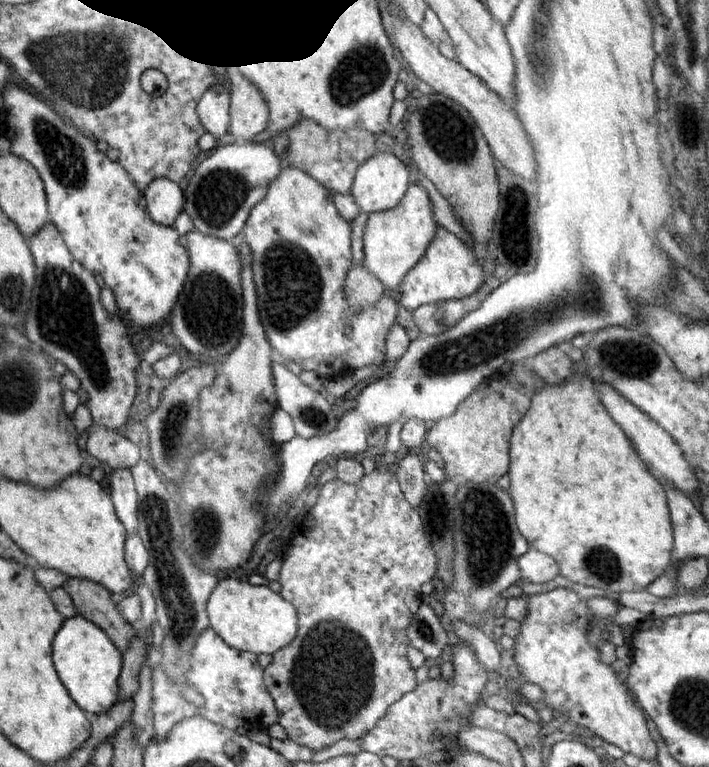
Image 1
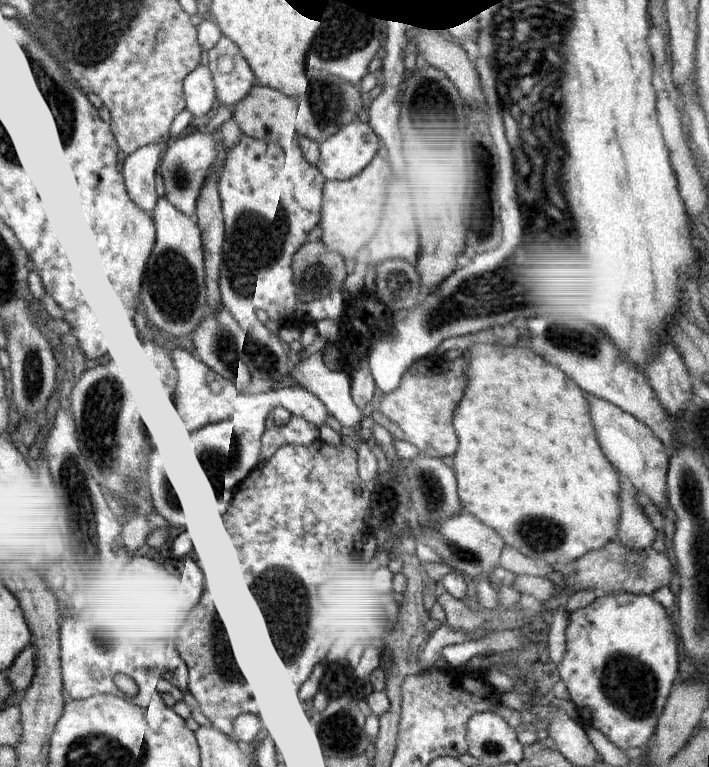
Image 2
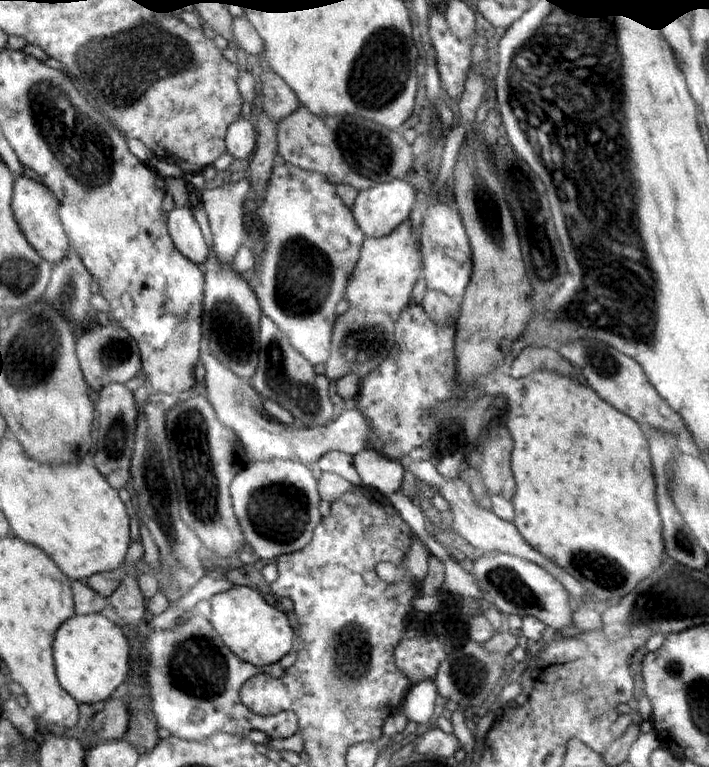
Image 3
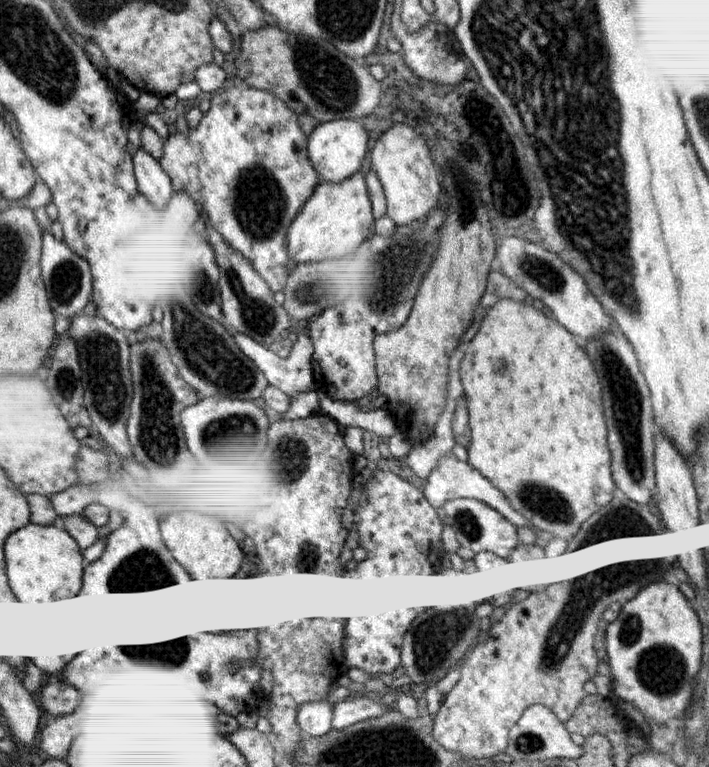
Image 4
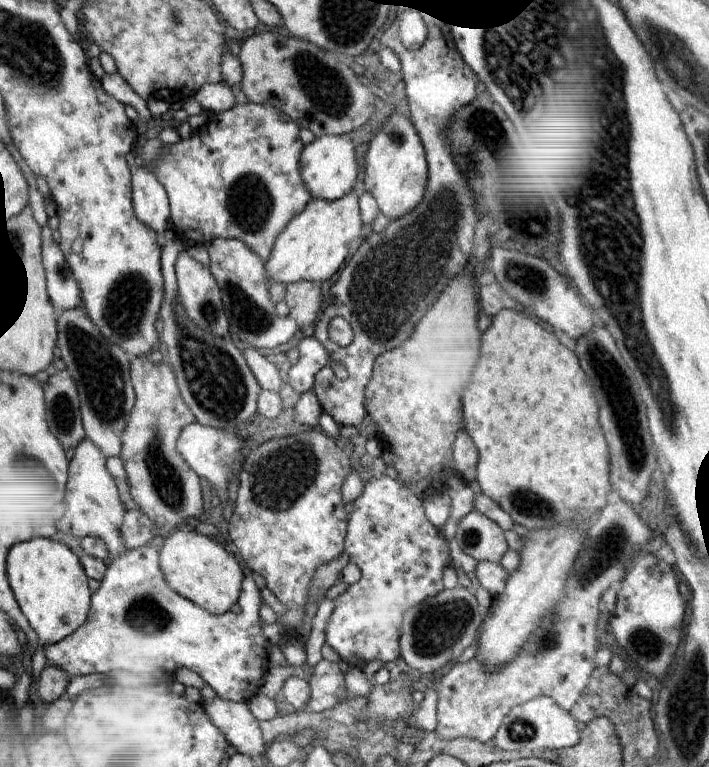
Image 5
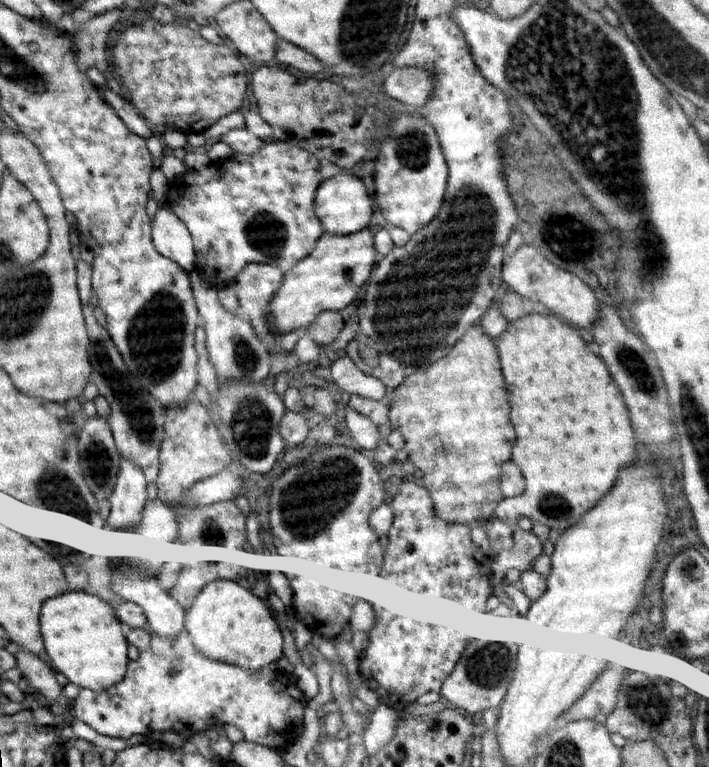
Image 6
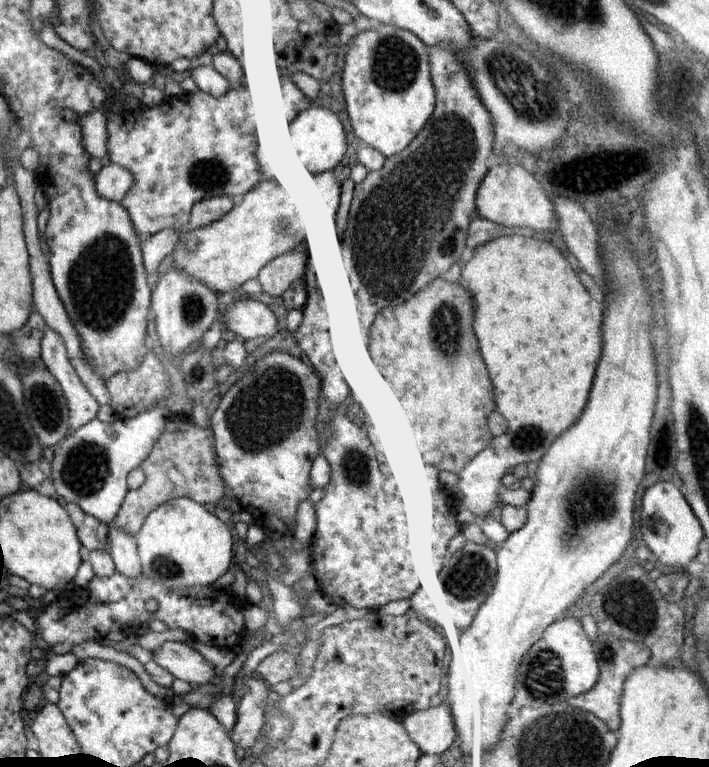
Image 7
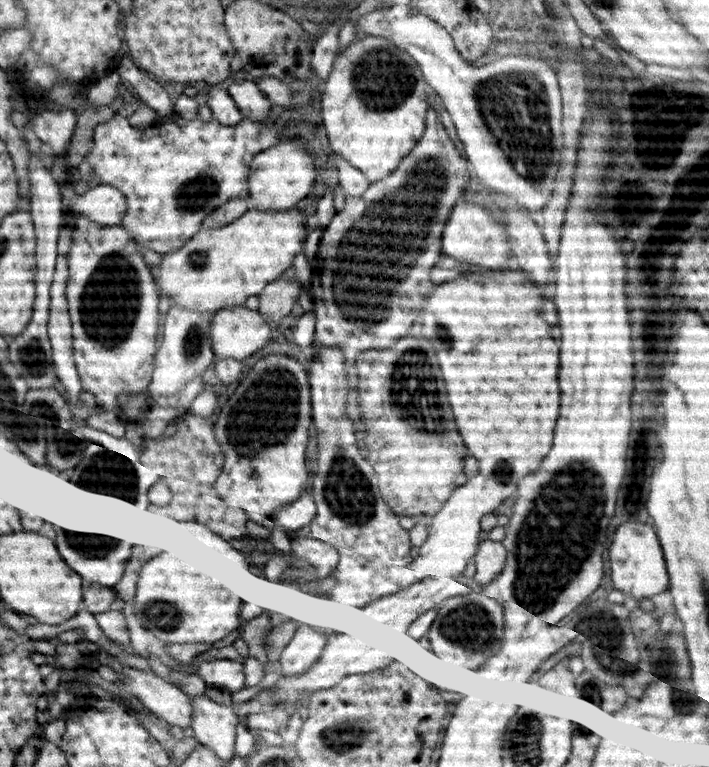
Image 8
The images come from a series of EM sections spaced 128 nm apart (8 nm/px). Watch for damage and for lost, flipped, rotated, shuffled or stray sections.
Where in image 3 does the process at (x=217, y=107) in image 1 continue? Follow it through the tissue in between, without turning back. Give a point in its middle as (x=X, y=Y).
(x=241, y=136)

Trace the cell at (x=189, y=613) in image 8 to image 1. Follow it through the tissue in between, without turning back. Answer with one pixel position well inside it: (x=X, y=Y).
(x=252, y=619)

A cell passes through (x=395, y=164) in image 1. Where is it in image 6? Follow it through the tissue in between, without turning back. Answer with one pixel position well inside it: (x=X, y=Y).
(x=343, y=207)

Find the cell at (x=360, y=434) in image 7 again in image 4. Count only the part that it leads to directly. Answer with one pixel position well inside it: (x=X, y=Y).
(x=400, y=530)

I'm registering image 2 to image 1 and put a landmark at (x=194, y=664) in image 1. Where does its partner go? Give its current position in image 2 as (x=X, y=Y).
(x=106, y=640)

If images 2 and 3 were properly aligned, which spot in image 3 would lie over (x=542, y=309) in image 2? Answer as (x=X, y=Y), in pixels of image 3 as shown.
(x=601, y=344)

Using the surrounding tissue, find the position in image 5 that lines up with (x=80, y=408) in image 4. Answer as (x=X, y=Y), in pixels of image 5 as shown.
(x=82, y=424)

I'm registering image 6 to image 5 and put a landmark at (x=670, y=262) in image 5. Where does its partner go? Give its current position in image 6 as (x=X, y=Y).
(x=697, y=269)

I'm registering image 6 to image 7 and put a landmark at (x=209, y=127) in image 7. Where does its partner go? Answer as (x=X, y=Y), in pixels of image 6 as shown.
(x=250, y=194)

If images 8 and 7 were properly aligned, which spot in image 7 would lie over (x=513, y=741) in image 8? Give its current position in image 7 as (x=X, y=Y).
(x=530, y=673)

